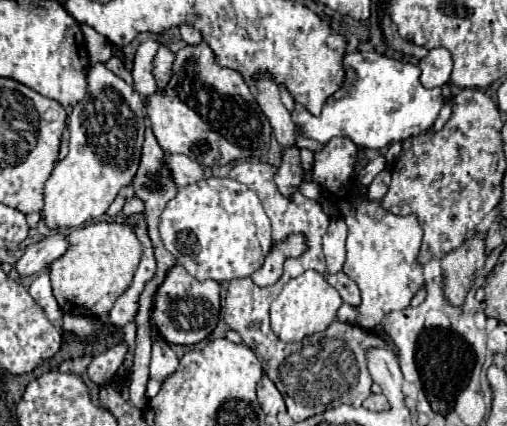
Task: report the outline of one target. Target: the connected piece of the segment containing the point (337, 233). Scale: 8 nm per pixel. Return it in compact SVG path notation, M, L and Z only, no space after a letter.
M341 217L331 219L331 225L323 235L323 253L329 273L339 273L345 263L345 239L347 239L345 221Z

